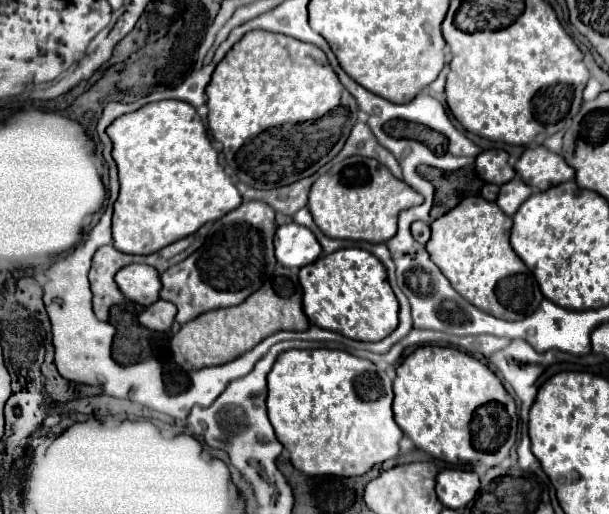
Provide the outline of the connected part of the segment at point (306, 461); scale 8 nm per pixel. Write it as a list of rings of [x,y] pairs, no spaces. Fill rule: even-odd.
[[[290,349],[284,351],[268,373],[268,417],[278,441],[290,455],[290,463],[304,475],[358,477],[370,467],[390,461],[398,455],[398,443],[404,437],[392,417],[392,381],[372,361],[354,357],[336,349]]]

